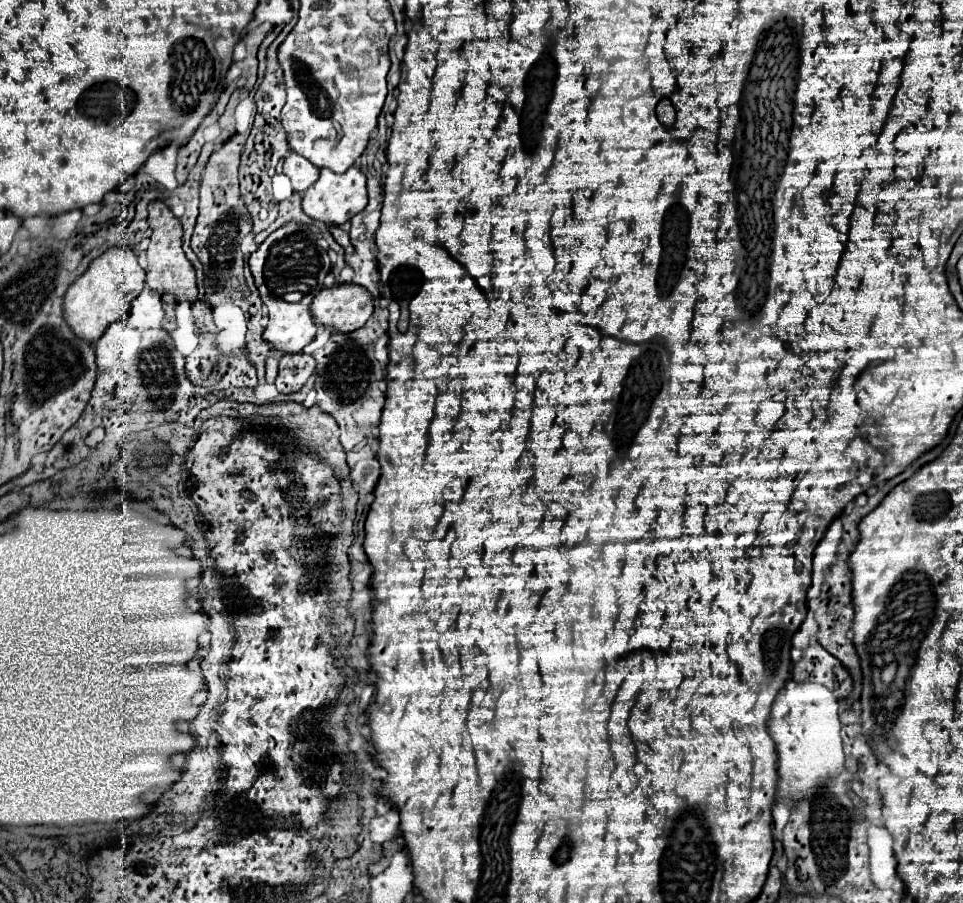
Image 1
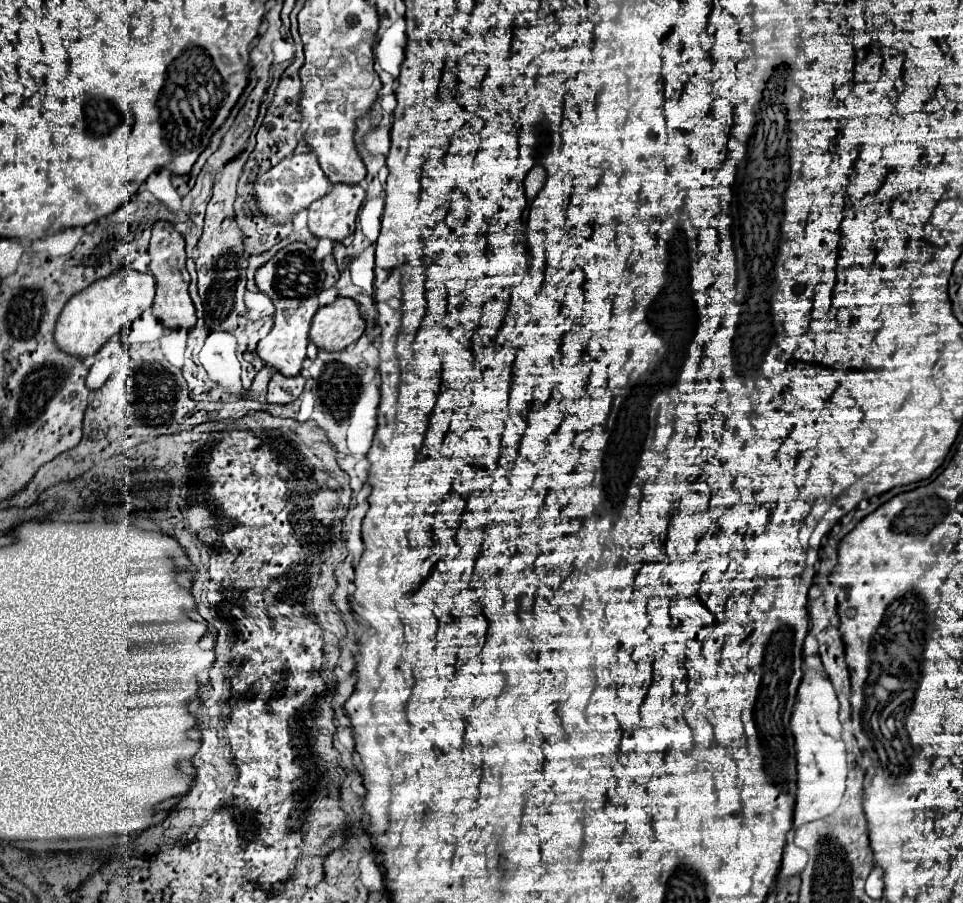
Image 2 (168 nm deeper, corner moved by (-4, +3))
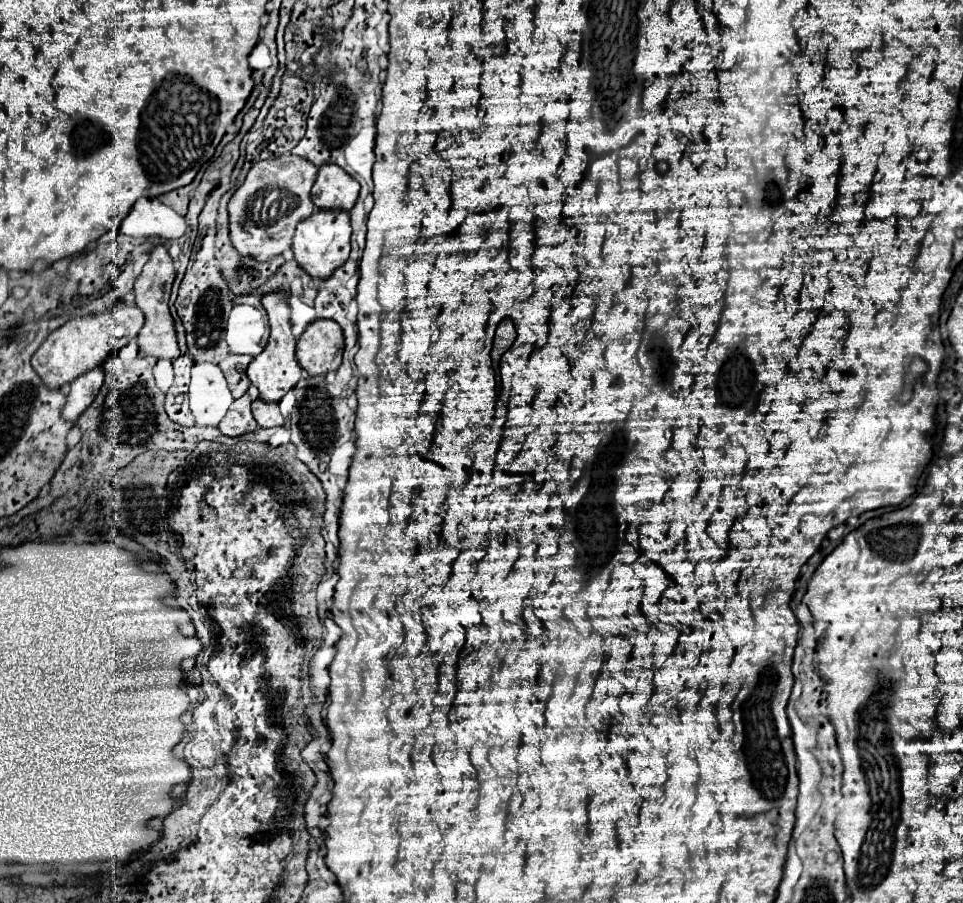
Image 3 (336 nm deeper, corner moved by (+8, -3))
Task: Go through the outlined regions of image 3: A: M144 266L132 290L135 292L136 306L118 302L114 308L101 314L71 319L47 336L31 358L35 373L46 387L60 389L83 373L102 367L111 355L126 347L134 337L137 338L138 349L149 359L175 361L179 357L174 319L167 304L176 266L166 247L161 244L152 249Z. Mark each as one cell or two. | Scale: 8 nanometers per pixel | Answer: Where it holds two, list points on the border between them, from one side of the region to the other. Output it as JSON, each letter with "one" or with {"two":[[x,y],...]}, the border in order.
{"A":{"two":[[136,305],[143,316],[143,323],[136,337]]}}

